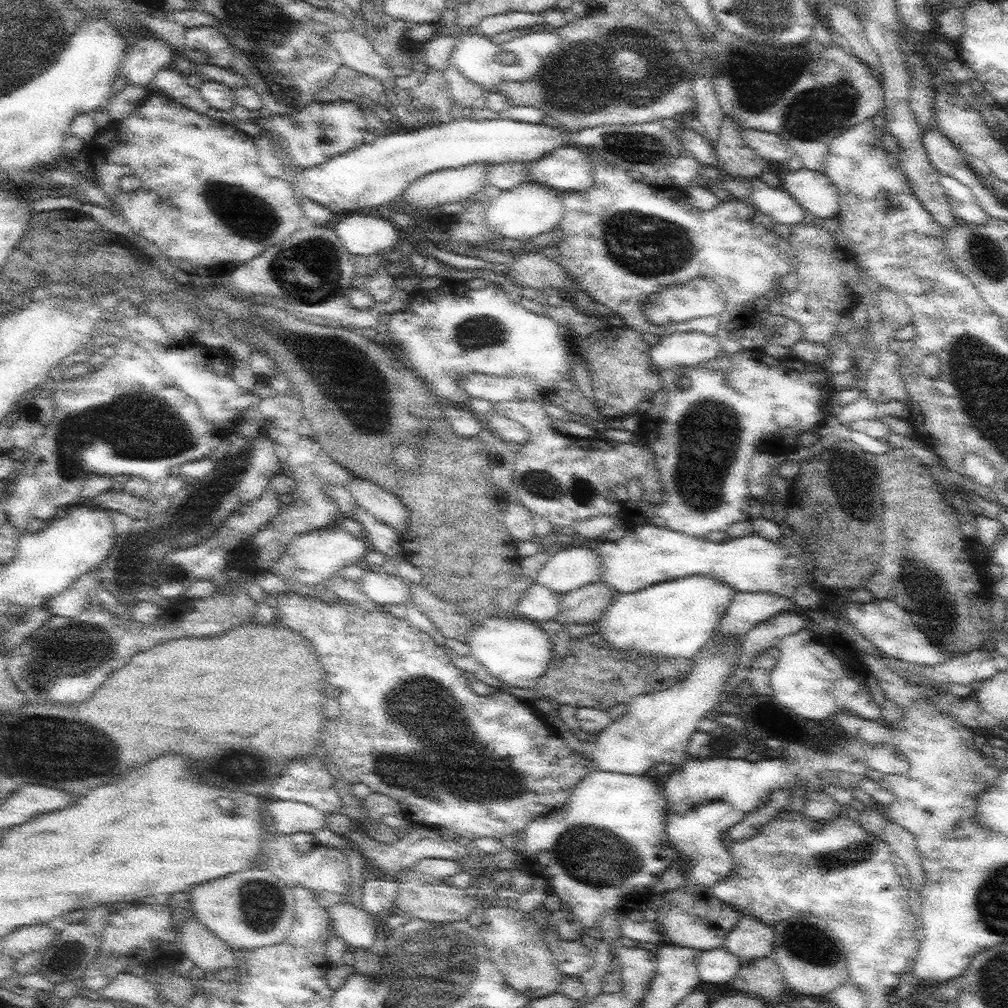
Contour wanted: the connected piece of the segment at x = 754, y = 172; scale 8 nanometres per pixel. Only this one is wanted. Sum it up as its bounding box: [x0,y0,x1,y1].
[715,114,769,182]

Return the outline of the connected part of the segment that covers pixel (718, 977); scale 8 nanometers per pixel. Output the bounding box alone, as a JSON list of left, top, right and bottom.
[697,944,742,984]

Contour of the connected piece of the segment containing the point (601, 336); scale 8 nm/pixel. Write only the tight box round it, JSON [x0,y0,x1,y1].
[581,325,660,418]

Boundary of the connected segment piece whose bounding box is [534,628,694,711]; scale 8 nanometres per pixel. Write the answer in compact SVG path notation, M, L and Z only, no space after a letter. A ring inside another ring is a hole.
M588 628L586 629L585 635L583 635L582 638L578 638L578 640L572 639L572 644L570 644L569 651L570 652L568 652L568 656L566 656L563 660L559 660L559 658L553 657L553 652L552 652L552 659L550 659L550 665L548 665L548 671L546 671L546 674L544 674L544 676L542 678L540 678L540 680L538 681L538 685L536 685L536 689L534 689L534 690L536 691L536 694L538 694L538 696L548 696L548 698L554 698L554 700L556 700L556 702L558 702L562 705L572 706L577 709L578 708L600 708L602 710L609 711L614 706L619 705L619 704L624 704L624 705L628 706L630 703L632 703L632 700L634 698L640 697L642 694L655 694L655 693L662 691L662 690L668 690L668 688L671 688L680 679L682 679L683 677L688 675L691 672L691 668L693 667L693 664L694 664L694 661L692 659L686 660L686 658L666 658L664 656L654 656L654 654L624 654L624 652L618 652L618 650L614 650L614 648L612 648L612 646L608 646L608 642L604 642L604 638L600 638L600 634L594 634L592 631L588 631Z

